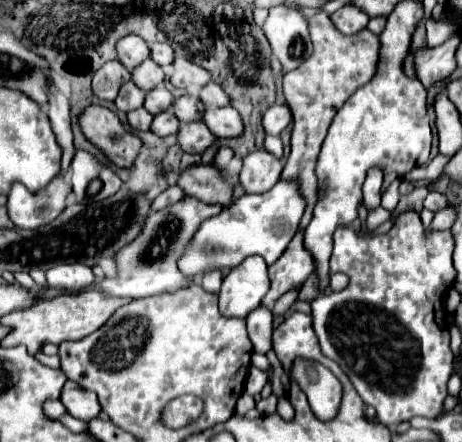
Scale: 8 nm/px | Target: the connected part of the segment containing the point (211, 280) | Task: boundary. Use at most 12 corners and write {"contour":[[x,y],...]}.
{"contour":[[207,272],[201,286],[211,292],[219,292],[221,272]]}

